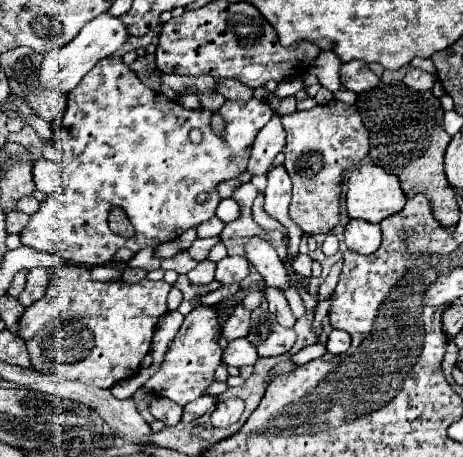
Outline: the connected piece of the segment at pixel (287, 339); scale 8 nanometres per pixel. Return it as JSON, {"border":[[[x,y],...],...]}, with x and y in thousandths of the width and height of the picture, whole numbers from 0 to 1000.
{"border":[[[555,672],[546,676],[533,742],[555,764],[559,781],[594,781],[624,772],[624,764],[641,742],[641,729],[624,716],[603,711],[590,685],[581,685],[577,676]]]}

